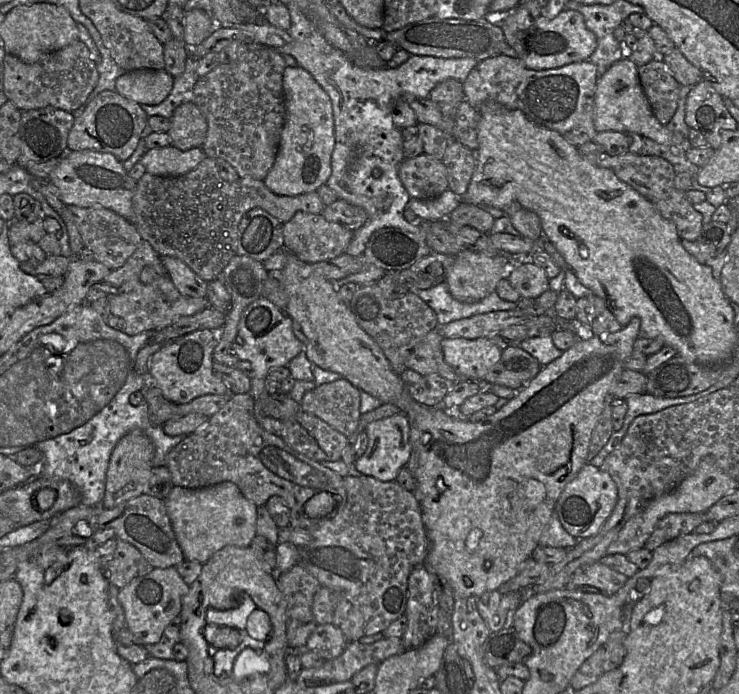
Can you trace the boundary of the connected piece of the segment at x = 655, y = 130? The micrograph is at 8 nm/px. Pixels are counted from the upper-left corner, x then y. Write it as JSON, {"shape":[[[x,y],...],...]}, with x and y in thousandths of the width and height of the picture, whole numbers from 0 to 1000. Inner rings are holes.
{"shape":[[[842,84],[829,91],[809,114],[804,137],[802,174],[808,190],[861,192],[880,199],[890,207],[908,210],[907,215],[913,223],[920,223],[920,215],[926,216],[927,223],[930,215],[935,213],[931,199],[926,199],[923,193],[908,190],[885,167],[865,117],[863,95],[850,84]]]}

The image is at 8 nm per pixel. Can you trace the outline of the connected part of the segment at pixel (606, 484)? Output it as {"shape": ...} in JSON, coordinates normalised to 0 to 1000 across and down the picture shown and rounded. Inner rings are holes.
{"shape":[[[793,667],[781,686],[770,695],[758,712],[751,739],[762,761],[779,777],[806,771],[828,741],[836,719],[834,697],[821,680]]]}

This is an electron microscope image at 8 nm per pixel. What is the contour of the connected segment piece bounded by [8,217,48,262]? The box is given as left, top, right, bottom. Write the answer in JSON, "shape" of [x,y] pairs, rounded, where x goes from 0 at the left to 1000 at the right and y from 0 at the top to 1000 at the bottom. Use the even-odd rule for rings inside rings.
{"shape":[[[58,313],[46,320],[15,320],[11,340],[18,369],[26,378],[38,376],[37,354],[51,352],[64,336]]]}

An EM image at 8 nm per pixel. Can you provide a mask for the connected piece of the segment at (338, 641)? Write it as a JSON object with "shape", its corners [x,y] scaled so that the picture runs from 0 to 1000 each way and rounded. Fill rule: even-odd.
{"shape":[[[449,899],[429,901],[414,931],[440,951],[459,947],[467,937],[471,924],[464,911]]]}

